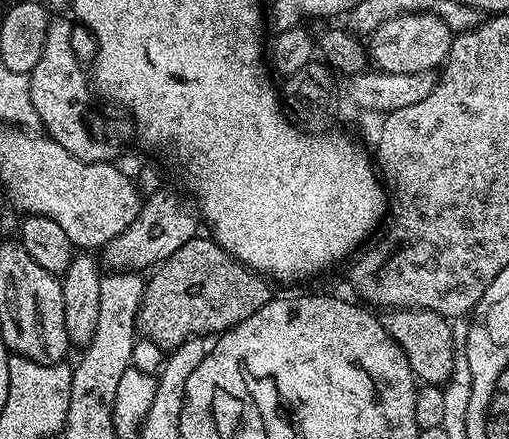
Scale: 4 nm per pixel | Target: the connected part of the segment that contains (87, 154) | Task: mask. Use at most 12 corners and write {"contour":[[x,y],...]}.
{"contour":[[50,21],[28,73],[45,135],[86,164],[115,159],[90,117],[71,21]]}

